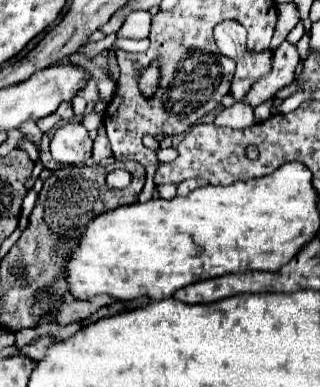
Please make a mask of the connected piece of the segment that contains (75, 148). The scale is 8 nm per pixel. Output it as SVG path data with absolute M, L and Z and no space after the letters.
M66 122L56 130L50 152L60 164L84 164L92 154L92 138L80 122Z

